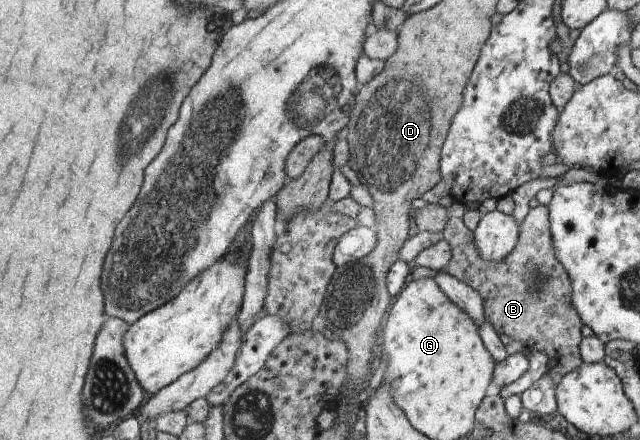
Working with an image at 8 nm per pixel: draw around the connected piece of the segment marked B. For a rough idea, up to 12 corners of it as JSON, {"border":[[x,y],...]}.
{"border":[[462,201],[443,271],[472,286],[498,334],[548,357],[556,386],[583,365],[572,281],[548,206],[520,246],[480,256]]}

